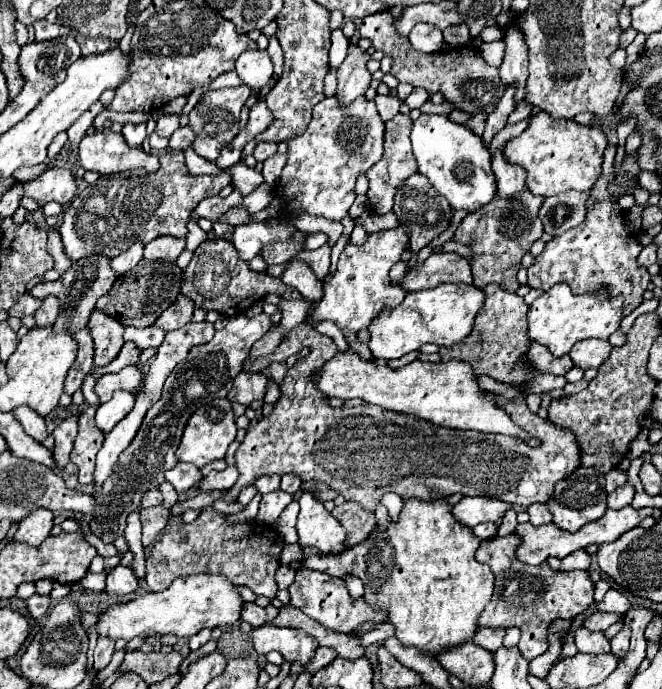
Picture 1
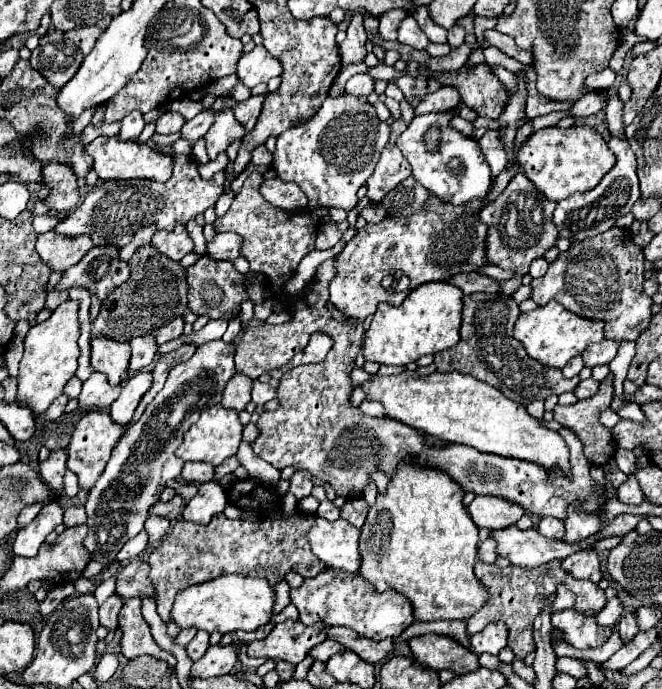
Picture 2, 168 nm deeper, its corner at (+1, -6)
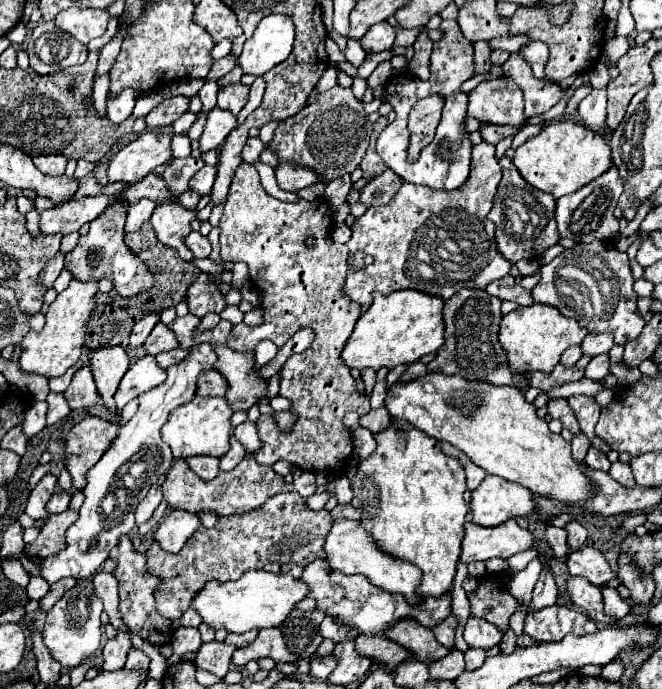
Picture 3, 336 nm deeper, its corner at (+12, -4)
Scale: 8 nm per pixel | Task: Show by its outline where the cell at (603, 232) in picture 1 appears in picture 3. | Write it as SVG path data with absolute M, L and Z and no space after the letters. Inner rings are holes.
M600 239L594 243L578 243L572 249L564 249L558 257L554 257L550 263L542 265L540 269L540 283L532 289L532 299L534 303L546 303L556 307L560 313L564 313L570 319L576 319L584 329L594 331L594 333L612 333L618 345L624 345L632 339L636 339L644 327L644 317L638 311L638 297L632 289L632 273L628 265L628 255L620 253L610 241Z

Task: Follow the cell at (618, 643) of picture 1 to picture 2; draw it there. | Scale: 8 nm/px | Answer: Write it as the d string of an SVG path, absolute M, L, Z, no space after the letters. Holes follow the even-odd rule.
M625 611L621 615L621 619L619 619L617 631L619 631L623 643L629 643L637 635L637 631L639 631L639 627L637 627L637 615L631 613L631 611Z

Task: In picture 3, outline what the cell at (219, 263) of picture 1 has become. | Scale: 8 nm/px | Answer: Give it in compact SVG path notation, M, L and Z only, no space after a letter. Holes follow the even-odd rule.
M200 271L196 275L196 283L188 287L186 303L190 307L190 313L196 317L204 317L206 313L220 313L226 307L226 301L218 289L216 275Z

